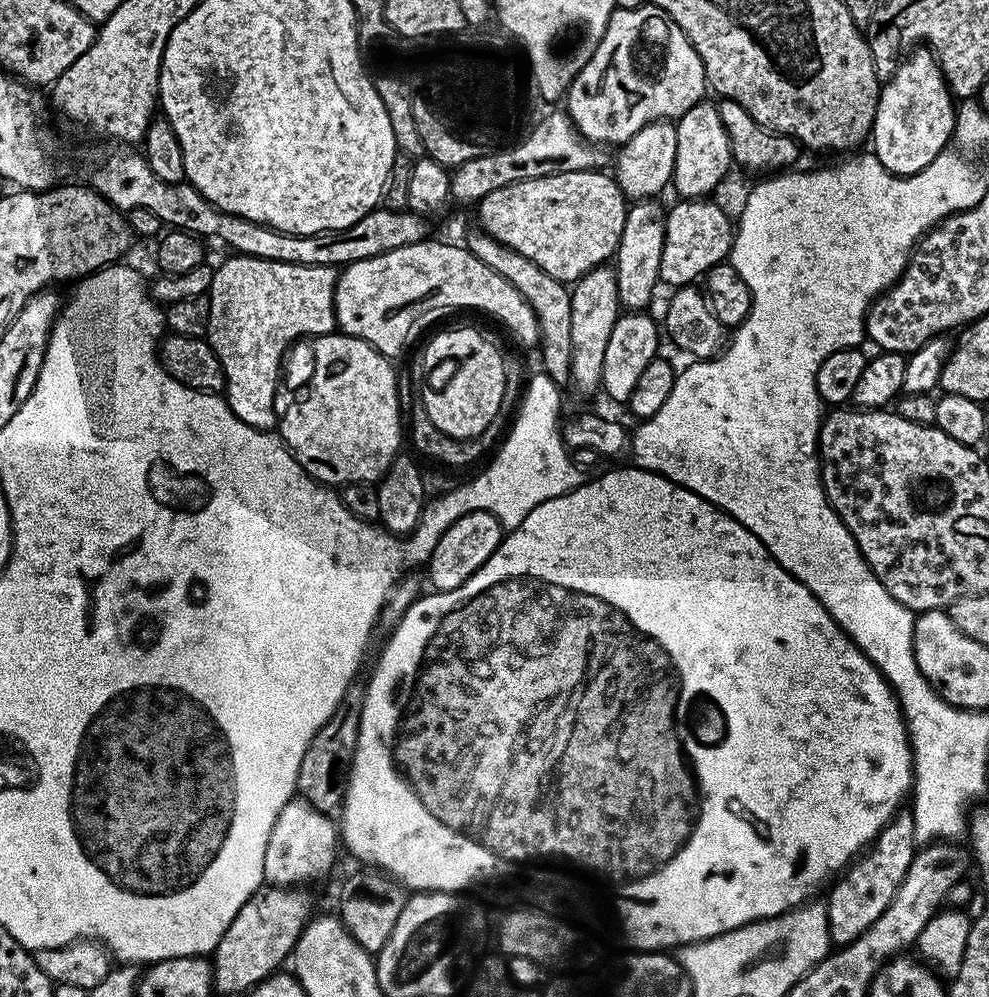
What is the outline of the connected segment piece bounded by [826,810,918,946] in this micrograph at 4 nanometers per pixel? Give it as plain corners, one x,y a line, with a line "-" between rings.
901,810
877,834
867,851
857,856
827,889
828,938
833,945
853,944
866,929
878,922
878,918
882,918
898,886
902,886
906,870
910,870
910,862
916,857
917,851
914,818
911,811

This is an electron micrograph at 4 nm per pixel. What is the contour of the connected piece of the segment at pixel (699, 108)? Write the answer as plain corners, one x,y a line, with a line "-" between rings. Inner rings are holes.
708,103
694,105
675,121
678,154
674,158
671,187
676,188
676,196
680,198
711,197
712,191
723,182
728,167
733,167
734,164
726,126
722,126
722,118
718,118
716,104

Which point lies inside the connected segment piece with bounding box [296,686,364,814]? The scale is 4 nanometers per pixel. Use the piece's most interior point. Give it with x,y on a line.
321,781

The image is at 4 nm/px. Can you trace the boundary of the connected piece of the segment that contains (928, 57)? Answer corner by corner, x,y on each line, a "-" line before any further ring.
924,46
909,51
897,63
895,72
883,81
878,98
878,110
874,114
872,123
871,155
876,156
878,162
882,162
885,170
893,176
918,174
926,166
930,166
930,162
934,162
934,158
938,158
940,152
949,147
956,131
956,109
957,105
954,103
952,93
948,90
944,71
940,69
940,61

